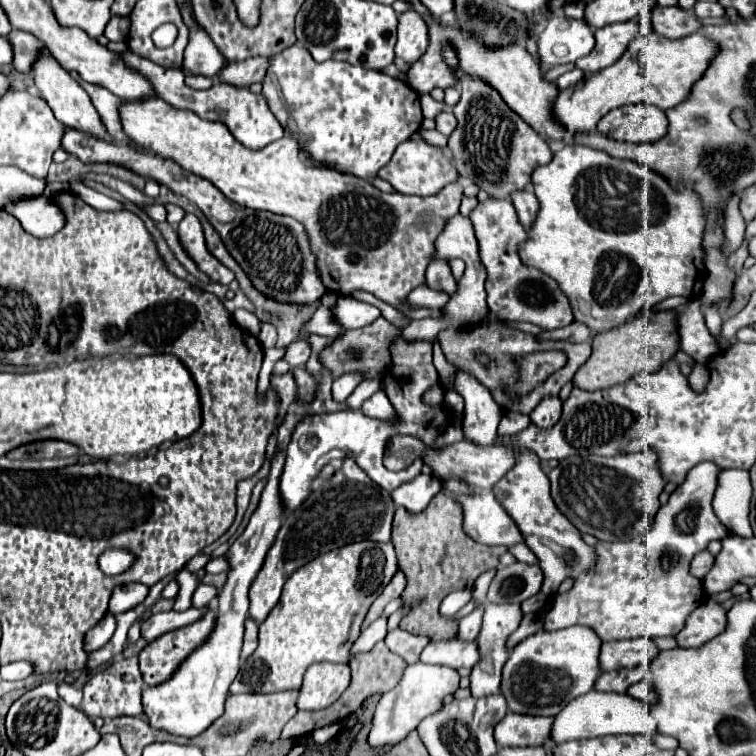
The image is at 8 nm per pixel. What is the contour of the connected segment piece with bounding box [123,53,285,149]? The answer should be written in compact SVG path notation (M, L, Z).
M125 53L123 59L127 61L127 65L131 65L133 69L139 69L139 73L147 73L147 77L151 77L151 81L155 81L155 93L159 93L159 97L167 103L171 103L173 107L179 109L187 109L193 111L195 115L199 115L201 119L207 121L219 121L223 125L227 125L227 129L231 131L231 135L243 143L245 147L251 149L263 149L265 145L281 139L285 135L285 129L281 127L281 123L275 119L275 115L269 111L267 101L263 95L255 95L249 89L239 89L239 87L231 87L231 85L223 85L217 79L213 81L213 87L205 89L205 91L197 91L185 85L185 75L177 69L167 69L161 67L153 61L147 61L135 53Z

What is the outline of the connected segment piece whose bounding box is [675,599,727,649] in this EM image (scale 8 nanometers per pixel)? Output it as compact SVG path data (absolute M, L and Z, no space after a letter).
M709 599L687 617L685 627L675 635L677 645L683 649L699 647L717 637L725 629L725 623L727 623L725 609Z

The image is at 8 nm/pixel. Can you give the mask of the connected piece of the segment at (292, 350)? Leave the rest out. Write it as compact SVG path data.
M303 341L303 343L293 343L285 349L285 355L283 355L283 361L287 361L291 365L291 369L299 367L299 365L305 365L307 359L311 355L311 349L309 349L309 343Z

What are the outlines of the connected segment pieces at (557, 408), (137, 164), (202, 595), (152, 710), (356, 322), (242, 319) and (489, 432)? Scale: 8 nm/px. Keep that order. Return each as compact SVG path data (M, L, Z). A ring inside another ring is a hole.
M545 397L533 411L531 411L531 423L539 429L551 429L559 417L561 417L561 401L559 397Z
M65 131L61 139L61 149L65 149L69 155L79 157L83 163L113 163L113 165L125 167L141 177L147 177L157 181L159 185L165 185L173 193L187 197L211 221L215 231L221 235L223 245L231 253L231 257L249 275L253 287L261 291L267 299L273 297L279 303L311 305L327 291L323 283L319 281L319 275L315 269L315 257L309 251L303 225L299 225L295 219L285 215L275 215L275 213L243 209L241 205L227 201L227 197L223 197L223 193L219 193L219 189L211 181L195 177L193 173L187 173L185 169L179 169L179 165L173 165L173 161L163 161L161 157L141 153L135 147L115 147L113 143L95 139L79 131Z
M201 583L201 585L195 589L193 597L191 597L191 605L197 607L197 609L203 609L203 607L209 605L209 601L211 601L213 597L217 597L217 589L211 587L211 585L203 585L203 583Z
M277 449L271 457L271 469L267 477L267 485L261 493L259 507L249 519L245 531L237 537L231 549L225 553L229 559L229 579L218 595L217 625L215 633L193 651L187 661L179 667L179 673L157 687L143 689L143 713L153 729L167 731L171 735L181 737L197 737L201 735L217 717L223 715L223 703L229 695L229 685L239 671L239 651L243 645L243 623L247 619L249 609L249 587L257 577L267 551L271 549L277 531L283 521L283 501L279 491L279 477L285 465L285 449Z
M339 295L337 305L333 309L337 321L345 325L345 329L359 329L381 317L381 311L365 301L357 301L350 295Z
M237 309L237 311L233 311L233 319L239 323L239 327L241 327L243 331L251 333L253 337L259 335L259 331L261 331L261 323L259 323L259 319L255 317L255 313L245 311L245 309Z
M457 371L455 389L465 399L463 413L463 435L469 443L491 447L497 439L497 425L501 417L499 405L495 405L491 393L475 381L475 377Z

